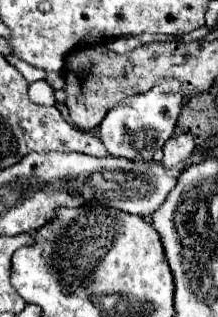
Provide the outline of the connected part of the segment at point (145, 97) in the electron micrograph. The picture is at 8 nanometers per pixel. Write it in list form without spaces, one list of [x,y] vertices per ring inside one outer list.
[[[161,81],[151,91],[131,97],[121,105],[109,109],[105,119],[99,125],[101,141],[111,157],[125,157],[131,161],[151,161],[153,153],[165,145],[165,141],[173,135],[177,117],[181,113],[183,93],[177,81]]]

